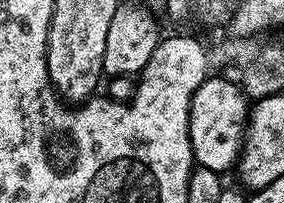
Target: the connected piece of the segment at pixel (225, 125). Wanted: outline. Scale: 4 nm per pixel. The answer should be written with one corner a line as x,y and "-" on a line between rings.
220,74
201,82
201,86
197,86
197,94
193,94
189,110
189,138
195,163
200,168
208,168
220,174
227,174
230,168
232,171
238,165
249,111
249,97
244,89
236,81
235,85
225,77

